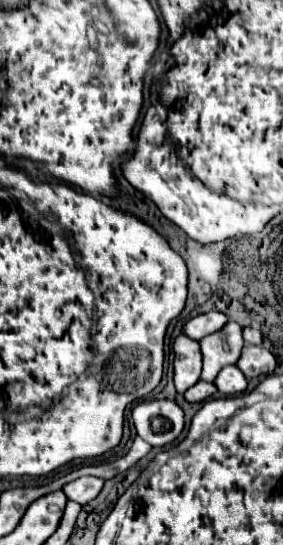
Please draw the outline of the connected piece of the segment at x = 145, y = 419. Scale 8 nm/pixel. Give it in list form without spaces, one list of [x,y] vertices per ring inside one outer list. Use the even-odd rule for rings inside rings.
[[[170,399],[138,403],[132,411],[132,421],[138,437],[152,447],[172,443],[184,429],[184,413]]]

